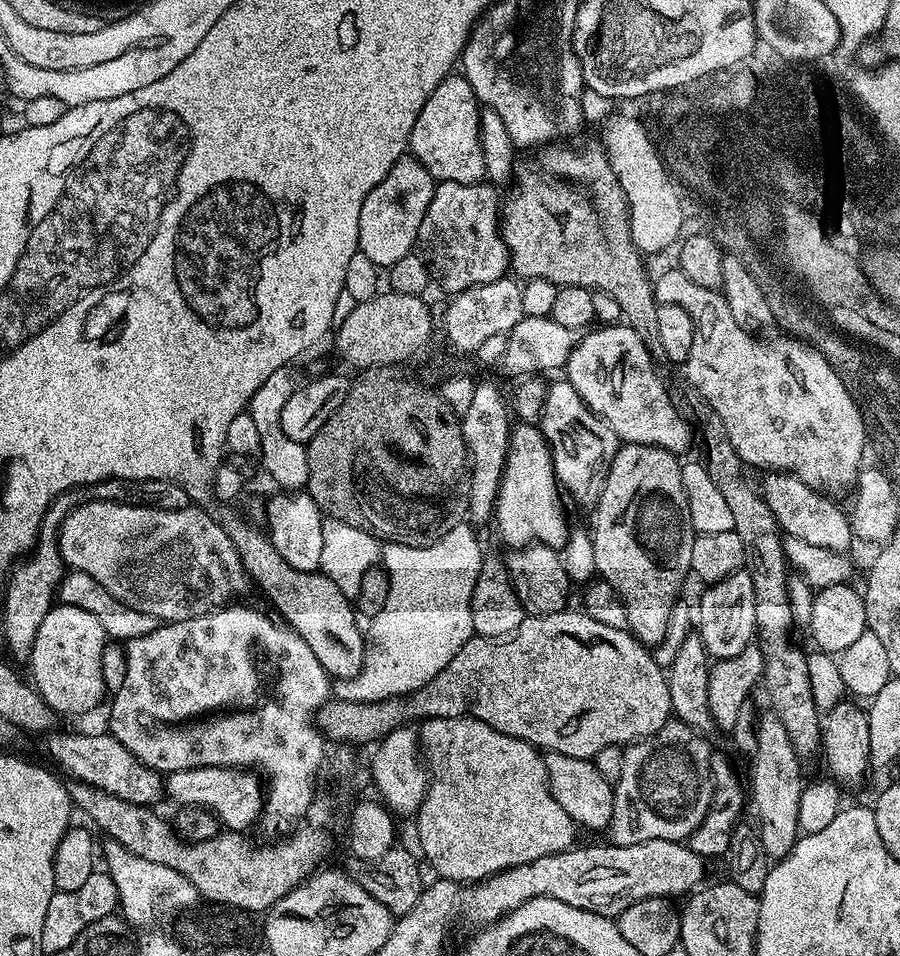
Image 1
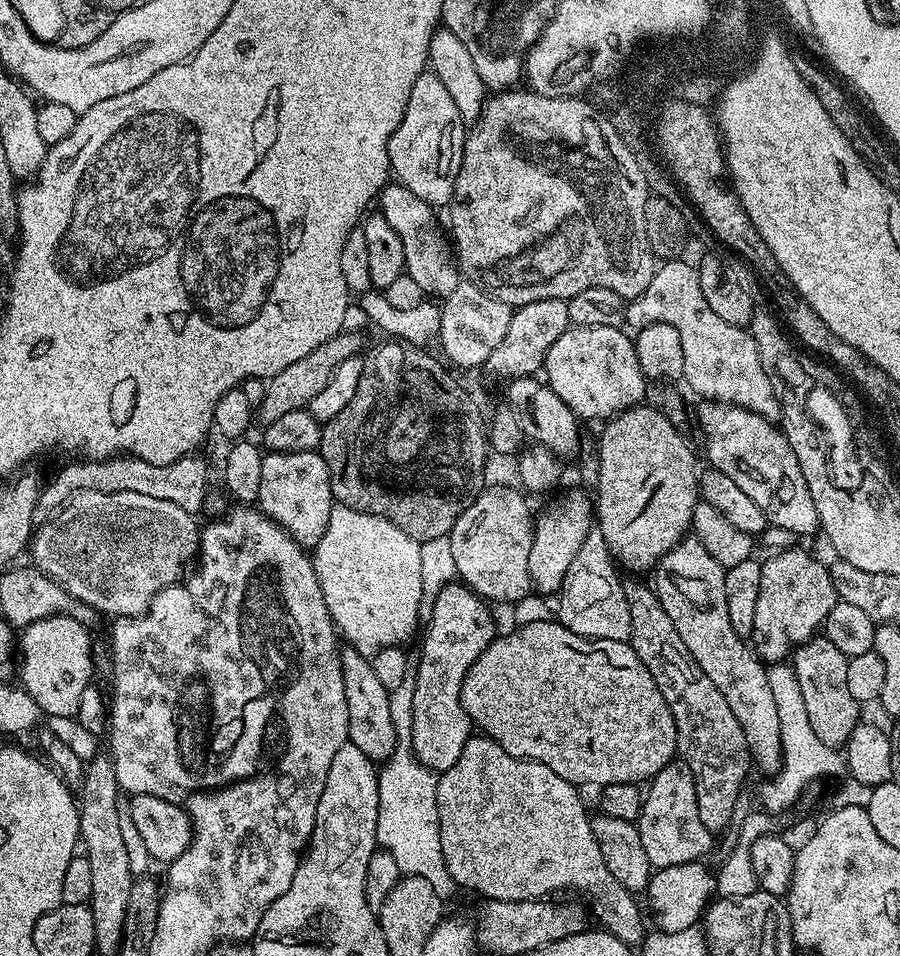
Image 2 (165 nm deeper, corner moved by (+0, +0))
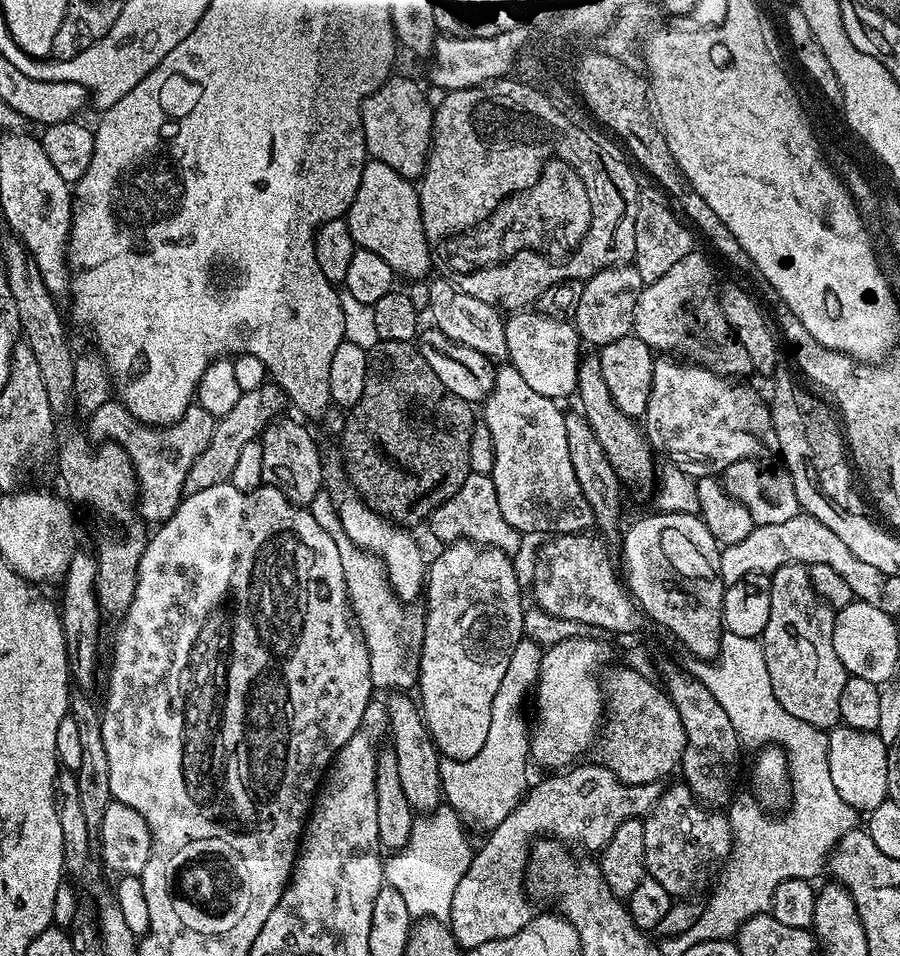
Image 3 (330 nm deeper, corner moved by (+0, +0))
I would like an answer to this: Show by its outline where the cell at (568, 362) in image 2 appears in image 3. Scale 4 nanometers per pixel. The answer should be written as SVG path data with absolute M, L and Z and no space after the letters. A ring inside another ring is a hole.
M516 310L505 319L507 361L522 374L523 380L527 382L538 394L546 398L560 402L563 396L568 396L577 391L578 377L580 375L580 361L582 359L582 341L579 332L569 321L555 320L544 316L538 310Z

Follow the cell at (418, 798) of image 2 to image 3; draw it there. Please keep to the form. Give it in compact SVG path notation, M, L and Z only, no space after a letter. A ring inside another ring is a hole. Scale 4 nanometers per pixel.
M521 638L518 646L514 646L510 666L506 666L498 694L494 694L494 706L490 706L490 734L486 734L482 750L469 760L441 759L440 781L446 802L427 814L417 815L412 821L410 842L384 860L385 885L402 894L406 910L410 910L414 918L445 922L450 918L454 889L462 882L462 874L470 870L474 851L473 845L468 845L467 834L460 829L460 816L480 828L491 830L524 799L530 784L530 724L524 721L520 707L524 704L524 695L533 691L540 677L541 655L541 647L527 638Z

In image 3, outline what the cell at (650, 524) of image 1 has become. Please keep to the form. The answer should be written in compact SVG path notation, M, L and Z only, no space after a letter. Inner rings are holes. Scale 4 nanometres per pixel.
M585 355L580 361L580 375L578 377L578 397L580 396L579 411L590 422L594 434L598 434L598 442L602 442L602 450L606 450L606 458L610 466L614 466L616 476L625 485L633 484L636 488L644 488L655 481L658 476L658 463L652 457L653 445L650 443L645 429L640 428L633 417L622 414L610 398L610 390L606 390L606 382L600 373L599 355Z

